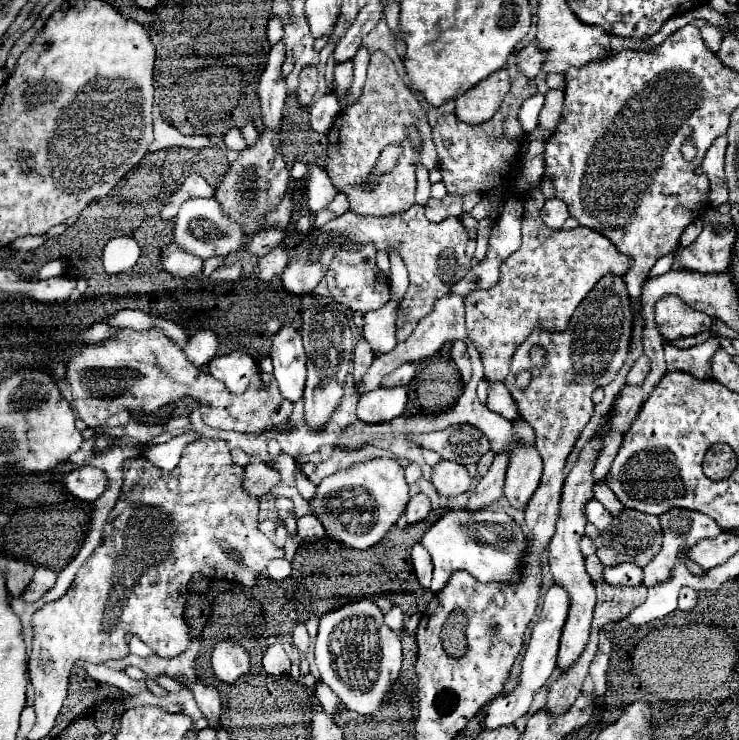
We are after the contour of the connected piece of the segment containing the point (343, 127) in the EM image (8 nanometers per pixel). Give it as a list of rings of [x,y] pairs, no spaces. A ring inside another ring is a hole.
[[[374,52],[368,66],[368,78],[364,92],[360,96],[360,102],[354,106],[346,106],[338,118],[334,120],[334,126],[328,132],[328,160],[326,160],[326,172],[332,180],[332,184],[348,196],[350,200],[350,212],[362,214],[362,216],[390,216],[402,210],[408,210],[414,204],[414,192],[416,192],[416,164],[422,162],[428,170],[438,166],[438,154],[432,142],[432,128],[428,124],[426,112],[420,106],[420,102],[414,98],[410,88],[404,84],[400,74],[396,72],[396,66],[384,52]],[[416,128],[422,132],[424,144],[420,150],[412,150],[404,130]],[[388,144],[400,144],[404,146],[404,152],[398,160],[400,164],[400,180],[378,180],[376,186],[368,188],[368,176],[374,170],[380,152]]]

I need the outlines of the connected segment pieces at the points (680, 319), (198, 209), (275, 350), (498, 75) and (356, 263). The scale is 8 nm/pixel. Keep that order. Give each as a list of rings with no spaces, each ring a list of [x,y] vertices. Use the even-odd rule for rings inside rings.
[[[676,296],[660,298],[654,306],[654,312],[658,332],[666,340],[678,340],[700,334],[704,330],[710,330],[712,324],[712,318],[708,314],[692,310]]]
[[[194,198],[182,204],[178,216],[176,216],[176,228],[174,228],[174,242],[188,250],[194,256],[200,258],[212,258],[212,256],[224,256],[224,254],[234,254],[242,250],[246,244],[244,240],[244,228],[230,220],[222,206],[214,198]]]
[[[282,326],[274,334],[270,358],[282,396],[298,402],[306,384],[306,350],[300,332],[292,326]]]
[[[498,70],[486,80],[478,82],[472,90],[456,98],[456,116],[466,124],[484,124],[500,108],[504,96],[508,94],[510,82],[506,70]]]
[[[360,246],[356,250],[338,250],[328,266],[326,282],[332,298],[350,310],[370,312],[378,310],[380,306],[384,306],[384,302],[388,302],[388,286],[384,274],[376,266],[376,248],[372,246]]]

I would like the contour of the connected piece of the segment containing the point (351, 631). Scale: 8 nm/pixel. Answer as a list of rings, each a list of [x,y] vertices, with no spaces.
[[[372,600],[350,602],[348,606],[340,606],[340,610],[332,610],[322,614],[318,636],[316,636],[316,666],[320,670],[320,680],[340,698],[344,708],[358,714],[374,714],[386,700],[386,694],[394,686],[400,668],[402,668],[402,644],[400,638],[386,626],[382,612]]]

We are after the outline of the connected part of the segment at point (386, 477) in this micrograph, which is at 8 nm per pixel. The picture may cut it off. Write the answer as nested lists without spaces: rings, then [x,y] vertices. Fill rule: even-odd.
[[[376,458],[324,478],[318,486],[318,496],[310,506],[332,538],[350,548],[368,550],[386,536],[392,524],[398,522],[410,500],[408,492],[410,488],[404,480],[404,468],[398,460]]]

